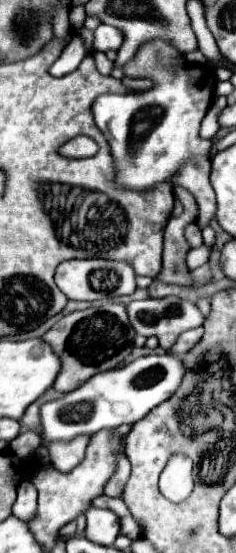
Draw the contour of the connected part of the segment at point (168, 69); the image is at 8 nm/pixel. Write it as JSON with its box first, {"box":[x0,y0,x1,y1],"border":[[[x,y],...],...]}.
{"box":[91,41,215,229],"border":[[[163,41],[145,43],[123,71],[127,77],[153,79],[155,89],[131,95],[99,95],[91,111],[115,159],[115,183],[135,193],[149,193],[161,183],[187,189],[197,201],[197,224],[203,229],[215,217],[215,193],[209,185],[209,151],[213,141],[203,139],[199,127],[213,101],[215,75],[189,73],[187,67],[175,69],[173,61],[177,57],[179,53]]]}

